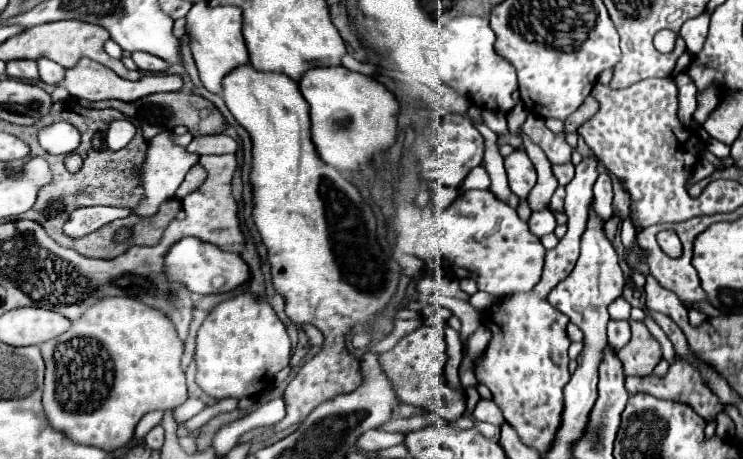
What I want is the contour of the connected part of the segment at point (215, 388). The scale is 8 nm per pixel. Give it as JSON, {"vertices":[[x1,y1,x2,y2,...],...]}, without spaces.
{"vertices":[[250,292,238,294,222,304,218,304,208,318,202,322,196,338,196,382,198,386,212,398,222,400,222,398,248,398,262,394,268,384,272,382,274,374,280,372,282,368,288,366,290,362,290,336,272,310,272,306]]}

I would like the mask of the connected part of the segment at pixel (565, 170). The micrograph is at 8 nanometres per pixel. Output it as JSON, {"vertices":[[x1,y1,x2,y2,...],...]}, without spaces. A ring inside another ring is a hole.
{"vertices":[[566,162,566,164,552,164,552,172,558,180,560,186,566,186,572,178,574,178,574,166,572,162]]}

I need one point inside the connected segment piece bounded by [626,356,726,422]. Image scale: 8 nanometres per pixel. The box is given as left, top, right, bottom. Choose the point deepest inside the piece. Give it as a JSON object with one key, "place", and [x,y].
{"place":[683,382]}

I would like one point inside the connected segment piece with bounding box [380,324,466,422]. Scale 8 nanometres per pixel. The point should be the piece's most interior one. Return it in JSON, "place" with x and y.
{"place":[415,367]}

